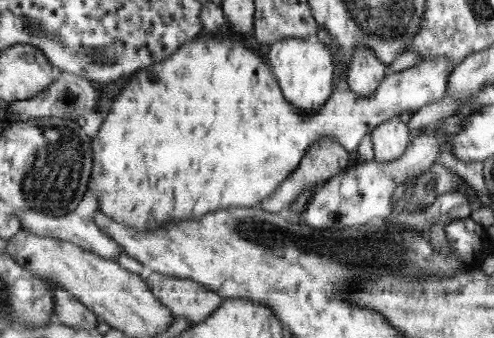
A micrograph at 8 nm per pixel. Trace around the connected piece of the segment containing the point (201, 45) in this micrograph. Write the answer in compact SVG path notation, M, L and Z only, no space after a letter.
M320 24L314 38L328 46L334 66L332 96L326 104L322 104L322 108L318 108L318 112L302 112L290 104L264 58L228 36L214 34L212 38L188 40L158 64L134 72L120 84L120 92L112 100L114 104L94 142L94 156L100 160L100 172L96 166L92 184L96 186L102 212L132 228L154 230L156 226L164 226L168 222L194 220L226 208L260 208L262 200L282 188L282 184L306 158L306 152L310 152L310 148L318 142L328 140L350 152L382 122L410 110L416 112L426 104L442 100L446 94L448 74L452 68L448 60L438 58L434 62L422 62L384 76L372 96L360 96L346 80L348 66L336 38Z

